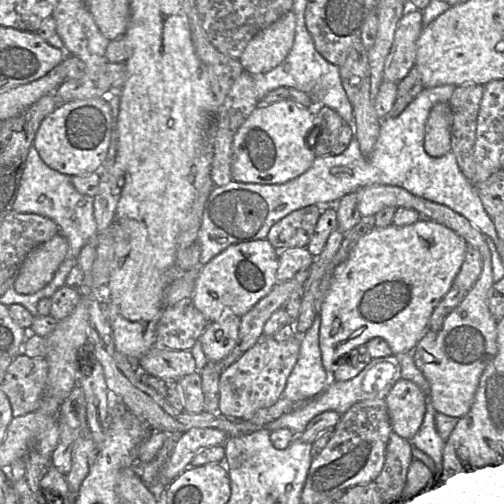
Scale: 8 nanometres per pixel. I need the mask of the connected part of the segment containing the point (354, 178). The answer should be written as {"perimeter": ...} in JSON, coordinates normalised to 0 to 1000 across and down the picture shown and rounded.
{"perimeter":[[[901,169],[841,175],[790,230],[754,238],[752,270],[738,304],[730,312],[716,304],[710,280],[706,272],[700,272],[679,306],[627,312],[607,341],[563,365],[526,367],[460,357],[444,369],[425,369],[409,399],[393,460],[391,480],[399,492],[397,526],[411,524],[458,486],[528,474],[542,444],[587,417],[617,407],[629,407],[631,411],[665,409],[685,387],[740,367],[788,369],[821,389],[889,411],[950,454],[962,468],[962,476],[978,476],[986,494],[990,494],[998,488],[998,482],[986,464],[978,437],[964,423],[944,375],[915,341],[903,308],[891,302],[863,313],[851,310],[841,298],[843,246],[853,218],[867,204],[891,206],[903,175]]]}

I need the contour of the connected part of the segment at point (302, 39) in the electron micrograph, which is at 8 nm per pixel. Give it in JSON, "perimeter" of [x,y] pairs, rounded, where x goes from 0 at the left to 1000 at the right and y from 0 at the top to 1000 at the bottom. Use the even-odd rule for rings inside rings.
{"perimeter":[[[591,24],[583,85],[563,121],[534,143],[500,151],[512,208],[514,200],[540,179],[556,173],[585,175],[613,188],[621,196],[623,212],[653,212],[679,234],[685,246],[700,246],[700,216],[681,175],[673,133],[653,125],[625,97],[621,77],[607,56],[605,34],[593,38]]]}

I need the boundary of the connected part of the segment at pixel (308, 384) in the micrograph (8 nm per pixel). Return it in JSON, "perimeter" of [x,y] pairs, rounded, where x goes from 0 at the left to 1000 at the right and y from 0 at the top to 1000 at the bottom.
{"perimeter":[[[629,625],[611,657],[599,665],[589,718],[569,752],[562,776],[560,786],[583,800],[601,800],[623,790],[641,778],[655,758],[655,742],[645,734],[639,722],[639,706],[633,687],[633,657],[635,629]]]}

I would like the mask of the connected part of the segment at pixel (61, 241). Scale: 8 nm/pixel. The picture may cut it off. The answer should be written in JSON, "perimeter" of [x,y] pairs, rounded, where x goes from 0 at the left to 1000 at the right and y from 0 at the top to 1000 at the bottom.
{"perimeter":[[[119,462],[75,486],[48,514],[26,571],[60,585],[87,571],[107,550],[119,524],[137,510],[137,484]]]}

